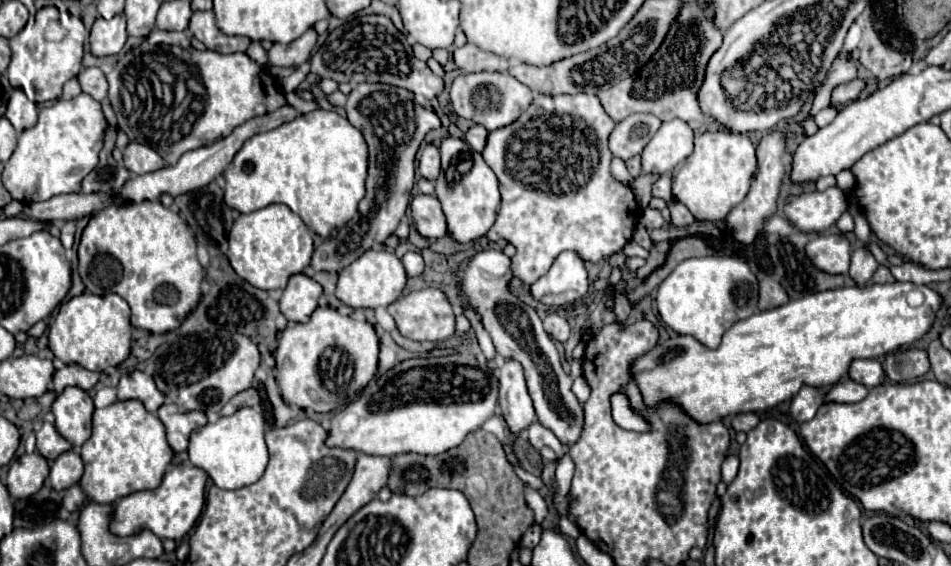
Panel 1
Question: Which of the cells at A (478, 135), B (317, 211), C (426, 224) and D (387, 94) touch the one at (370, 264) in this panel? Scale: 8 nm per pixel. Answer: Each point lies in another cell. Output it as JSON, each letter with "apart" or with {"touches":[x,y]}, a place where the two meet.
{"A":"apart","B":"apart","C":"apart","D":{"touches":[355,259]}}

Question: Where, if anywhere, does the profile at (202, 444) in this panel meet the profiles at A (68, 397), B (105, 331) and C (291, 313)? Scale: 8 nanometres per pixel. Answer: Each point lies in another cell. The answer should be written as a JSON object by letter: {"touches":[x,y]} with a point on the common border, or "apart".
{"A":"apart","B":"apart","C":"apart"}

